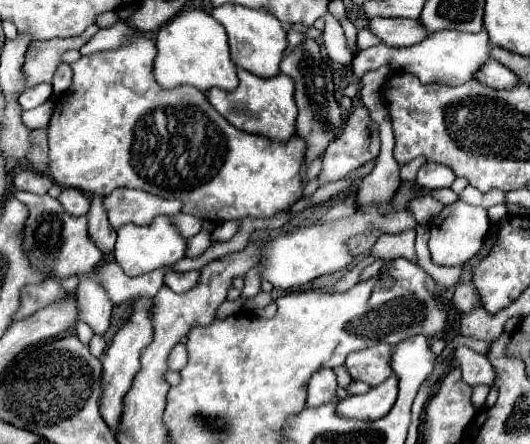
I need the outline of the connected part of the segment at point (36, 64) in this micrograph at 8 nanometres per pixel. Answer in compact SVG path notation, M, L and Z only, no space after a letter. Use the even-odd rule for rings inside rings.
M90 25L84 35L68 39L50 39L50 41L30 41L26 51L24 73L28 77L28 87L38 83L52 83L52 77L62 63L62 53L68 49L80 49L88 39L98 31L98 25Z

